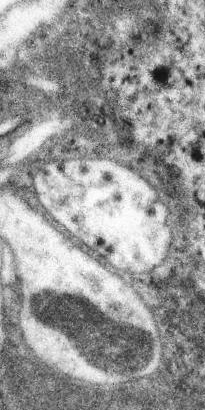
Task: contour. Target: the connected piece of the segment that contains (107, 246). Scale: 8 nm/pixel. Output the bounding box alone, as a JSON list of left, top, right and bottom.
[32,157,172,273]

